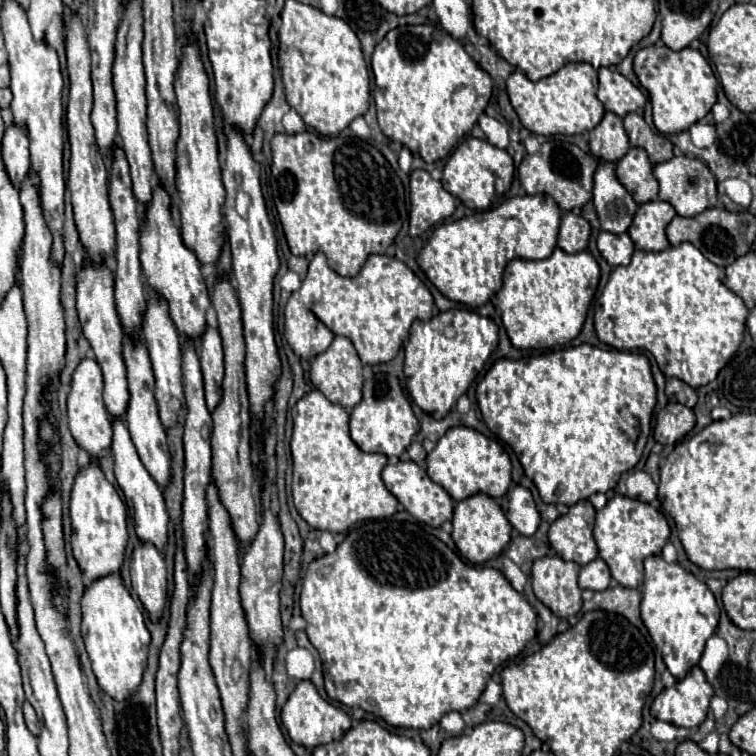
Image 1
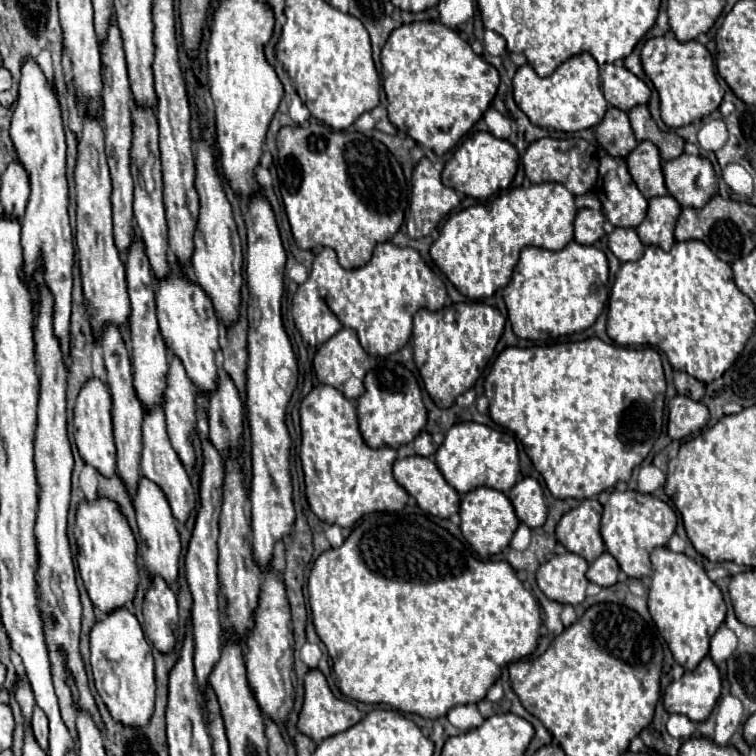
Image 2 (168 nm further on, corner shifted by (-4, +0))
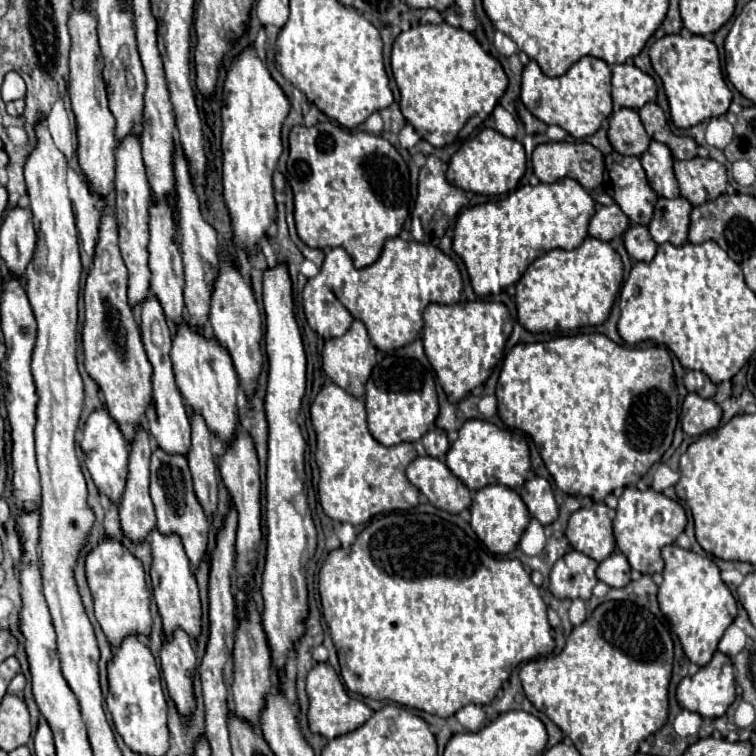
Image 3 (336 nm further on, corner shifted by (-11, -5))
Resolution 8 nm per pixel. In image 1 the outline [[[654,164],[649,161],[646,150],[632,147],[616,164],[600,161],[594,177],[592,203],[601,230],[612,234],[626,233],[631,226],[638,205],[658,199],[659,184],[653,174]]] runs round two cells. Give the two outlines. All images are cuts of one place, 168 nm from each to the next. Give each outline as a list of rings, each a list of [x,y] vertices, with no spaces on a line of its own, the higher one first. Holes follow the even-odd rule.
[[[632,147],[614,167],[617,179],[635,203],[640,205],[658,199],[659,184],[653,174],[654,164],[649,161],[646,150]]]
[[[603,161],[598,163],[595,172],[592,203],[601,230],[612,234],[626,233],[638,208],[631,194],[617,179],[614,164]]]

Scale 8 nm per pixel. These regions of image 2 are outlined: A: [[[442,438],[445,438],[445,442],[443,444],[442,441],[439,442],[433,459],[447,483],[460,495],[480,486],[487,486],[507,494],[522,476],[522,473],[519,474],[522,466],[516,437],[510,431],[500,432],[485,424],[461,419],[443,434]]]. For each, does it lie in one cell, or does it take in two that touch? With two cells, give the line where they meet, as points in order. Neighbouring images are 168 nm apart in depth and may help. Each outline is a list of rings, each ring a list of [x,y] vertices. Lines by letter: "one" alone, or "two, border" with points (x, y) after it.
A: one

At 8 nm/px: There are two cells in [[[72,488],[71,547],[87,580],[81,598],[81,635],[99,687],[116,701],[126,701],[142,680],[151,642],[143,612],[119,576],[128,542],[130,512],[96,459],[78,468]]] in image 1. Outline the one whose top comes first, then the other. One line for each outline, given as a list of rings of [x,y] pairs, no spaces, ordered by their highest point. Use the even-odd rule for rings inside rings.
[[[96,459],[78,468],[71,490],[70,519],[73,528],[71,547],[87,582],[107,574],[119,573],[128,542],[130,512],[121,500],[113,484],[107,481]]]
[[[107,574],[87,582],[81,598],[81,635],[99,687],[116,701],[126,701],[142,680],[151,635],[139,604],[119,575]]]

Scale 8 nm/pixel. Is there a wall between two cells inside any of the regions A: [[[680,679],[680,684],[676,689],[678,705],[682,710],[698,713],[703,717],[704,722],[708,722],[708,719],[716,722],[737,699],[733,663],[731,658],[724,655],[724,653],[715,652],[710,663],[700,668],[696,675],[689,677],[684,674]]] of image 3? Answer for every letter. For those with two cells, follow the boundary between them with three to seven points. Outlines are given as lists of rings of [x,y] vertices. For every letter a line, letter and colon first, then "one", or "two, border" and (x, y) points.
A: one

